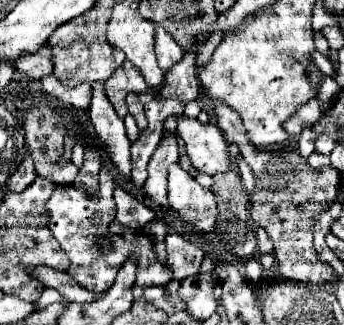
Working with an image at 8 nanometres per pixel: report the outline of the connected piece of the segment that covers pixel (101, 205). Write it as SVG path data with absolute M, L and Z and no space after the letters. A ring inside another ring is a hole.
M101 168L99 174L99 198L87 198L81 190L75 186L55 186L55 192L51 200L47 202L47 208L51 212L49 220L49 230L53 236L59 240L61 248L69 254L71 266L67 270L69 276L73 276L83 288L91 292L105 292L111 288L111 282L115 280L115 274L119 266L127 260L129 254L137 254L139 264L137 264L137 282L139 284L167 284L171 280L171 272L155 260L153 252L153 242L143 234L143 230L131 230L127 228L121 236L115 236L109 232L109 222L115 212L115 202L113 202L113 190L115 190L115 180L109 174L109 170Z

